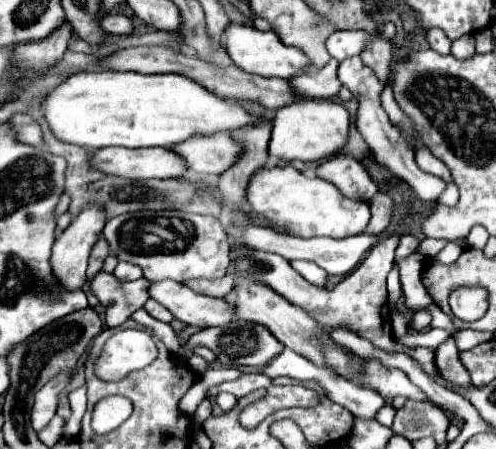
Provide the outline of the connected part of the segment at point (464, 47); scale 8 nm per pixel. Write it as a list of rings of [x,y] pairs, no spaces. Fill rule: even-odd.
[[[463,35],[463,37],[459,37],[457,41],[453,41],[451,53],[453,53],[453,57],[457,57],[457,59],[471,59],[471,57],[477,53],[477,51],[475,51],[475,37],[473,37],[473,35]]]

